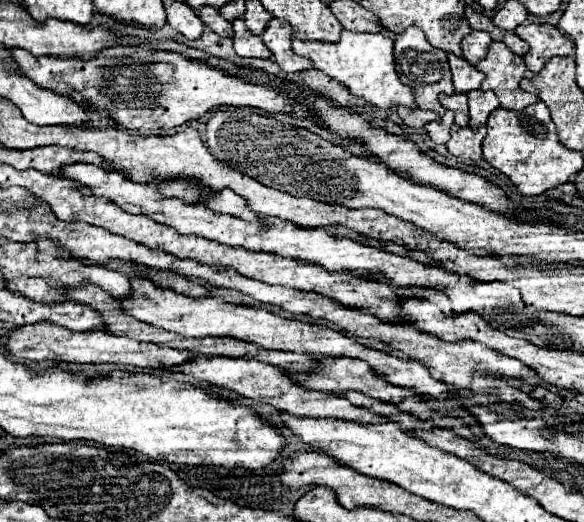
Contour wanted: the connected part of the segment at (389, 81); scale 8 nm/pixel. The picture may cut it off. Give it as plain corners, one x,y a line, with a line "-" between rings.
343,30
339,42
303,42
293,40
293,52
305,56
313,62
315,68
323,70
327,76
345,84
355,96
365,98
369,104
379,108
391,106
415,106
413,92
401,84
395,62
393,62
393,40
385,38
383,34
367,34
367,32
351,32

